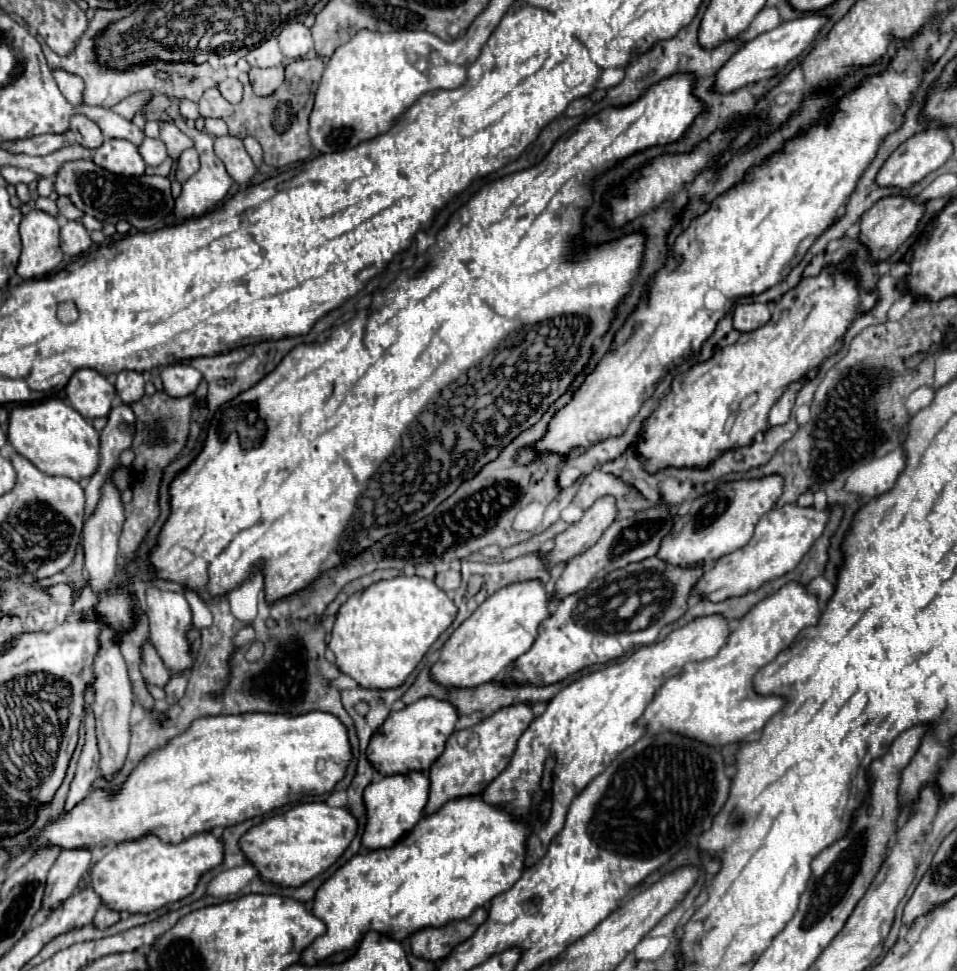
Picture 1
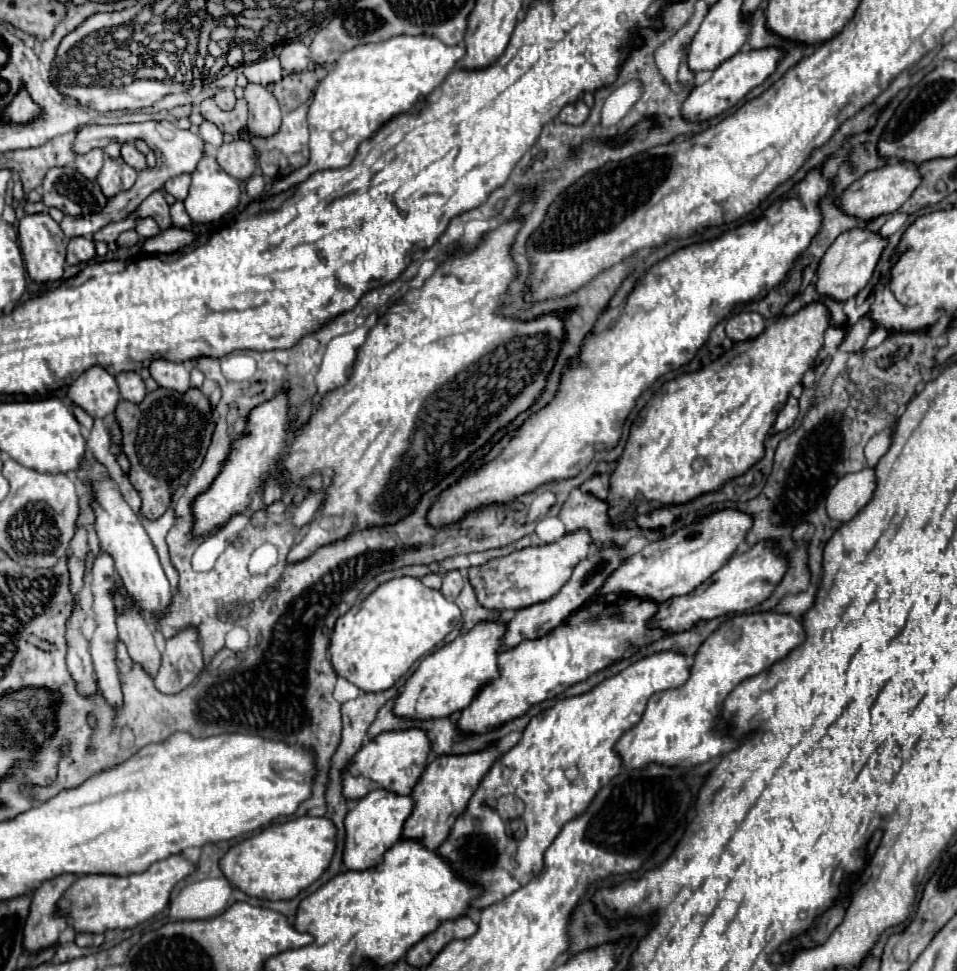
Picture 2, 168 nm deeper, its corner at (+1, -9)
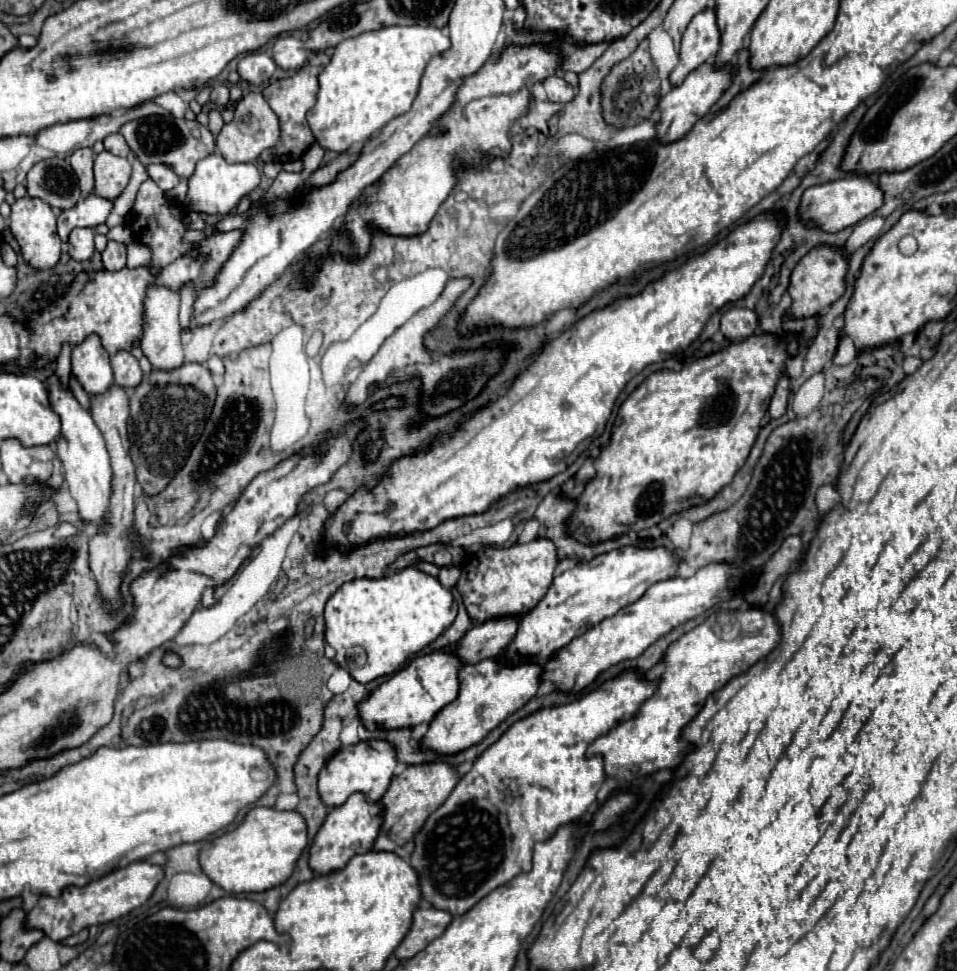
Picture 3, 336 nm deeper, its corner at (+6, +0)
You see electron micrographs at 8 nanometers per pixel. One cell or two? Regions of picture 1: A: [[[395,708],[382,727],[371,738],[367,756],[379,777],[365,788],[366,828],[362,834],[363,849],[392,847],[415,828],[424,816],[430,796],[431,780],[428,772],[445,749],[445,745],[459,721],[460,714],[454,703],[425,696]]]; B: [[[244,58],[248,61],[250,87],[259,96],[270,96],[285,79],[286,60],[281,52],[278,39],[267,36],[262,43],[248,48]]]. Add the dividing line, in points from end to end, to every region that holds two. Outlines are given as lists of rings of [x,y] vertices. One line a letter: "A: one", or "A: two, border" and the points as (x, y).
A: two, border (427, 774), (421, 769), (412, 769), (406, 772), (379, 775)
B: two, border (284, 64), (267, 66), (250, 67)

